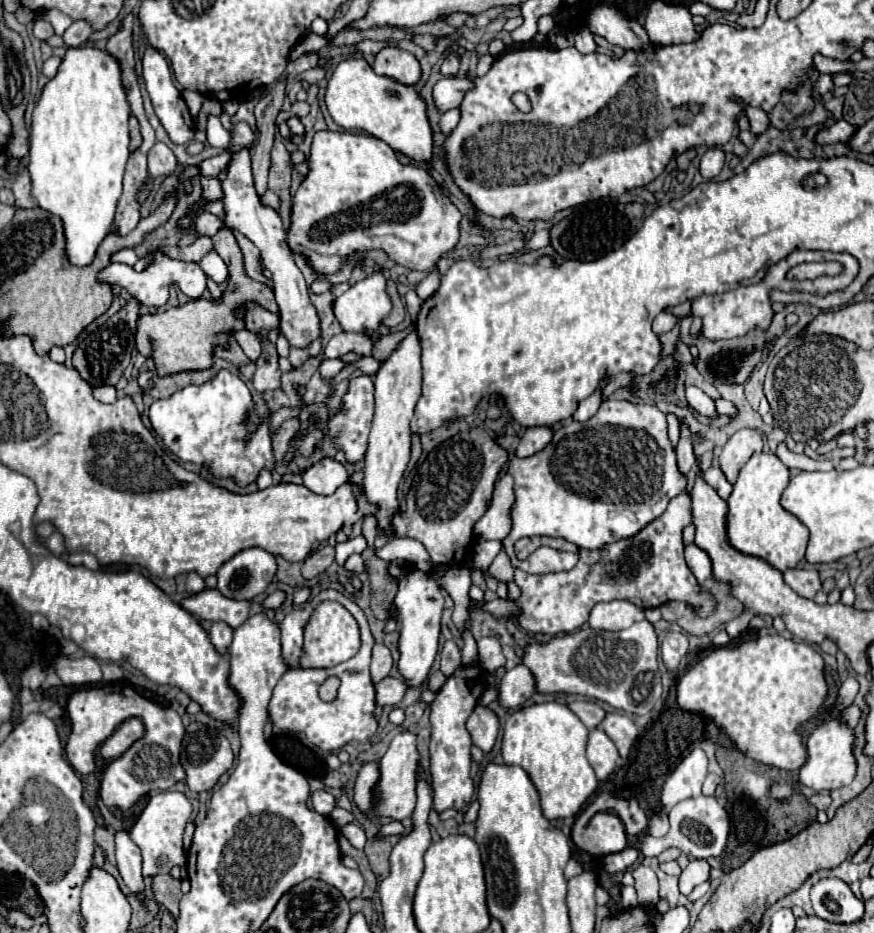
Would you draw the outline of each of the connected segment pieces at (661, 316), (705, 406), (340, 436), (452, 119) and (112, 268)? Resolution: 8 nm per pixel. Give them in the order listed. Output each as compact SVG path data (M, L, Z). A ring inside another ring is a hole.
M659 312L653 320L653 332L655 334L663 334L663 332L669 332L681 318L671 314L671 312Z
M687 386L685 388L685 398L701 414L705 414L705 416L717 416L717 410L715 410L713 400L703 390L699 390L697 386Z
M361 374L357 378L351 378L349 388L343 396L343 408L325 422L331 442L335 444L337 450L345 452L347 462L357 464L363 460L365 450L367 450L367 432L369 432L371 420L373 420L373 380L371 380L371 376Z
M455 108L455 110L449 110L449 112L445 112L445 114L441 116L441 120L439 120L439 130L451 132L451 130L457 126L457 122L459 122L459 110L457 110L457 108Z
M157 254L155 256L155 262L143 270L143 272L135 272L135 270L129 270L127 264L109 264L105 266L99 274L97 274L103 282L103 278L109 278L109 284L111 286L121 286L125 288L133 298L137 298L141 305L148 307L160 307L166 303L165 301L165 288L169 288L171 284L177 284L181 288L183 294L191 296L191 298L199 298L203 296L205 292L205 282L207 282L207 276L205 272L201 270L199 264L195 262L181 262L181 260L171 260L163 254ZM155 304L155 305L150 305Z

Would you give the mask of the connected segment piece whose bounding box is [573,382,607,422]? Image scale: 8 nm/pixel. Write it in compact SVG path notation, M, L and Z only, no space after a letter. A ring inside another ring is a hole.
M603 382L603 384L601 384L589 398L585 398L585 400L579 402L579 406L577 406L575 414L573 414L573 418L575 418L577 422L585 422L585 420L589 420L589 418L597 412L597 408L599 408L599 404L601 404L601 390L603 390L605 384L607 384L607 382Z

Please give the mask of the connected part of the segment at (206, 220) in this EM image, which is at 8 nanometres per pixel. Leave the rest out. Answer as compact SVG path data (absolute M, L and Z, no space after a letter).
M203 212L196 220L195 230L199 236L213 236L221 226L223 226L223 222L219 218L211 216L208 212Z

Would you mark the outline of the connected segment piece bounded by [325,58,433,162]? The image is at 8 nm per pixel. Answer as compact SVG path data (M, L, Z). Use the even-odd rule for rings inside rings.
M347 58L335 66L325 88L325 104L337 126L371 134L417 162L431 158L433 138L425 102L417 96L413 86L401 86L391 78L375 74L365 58Z

